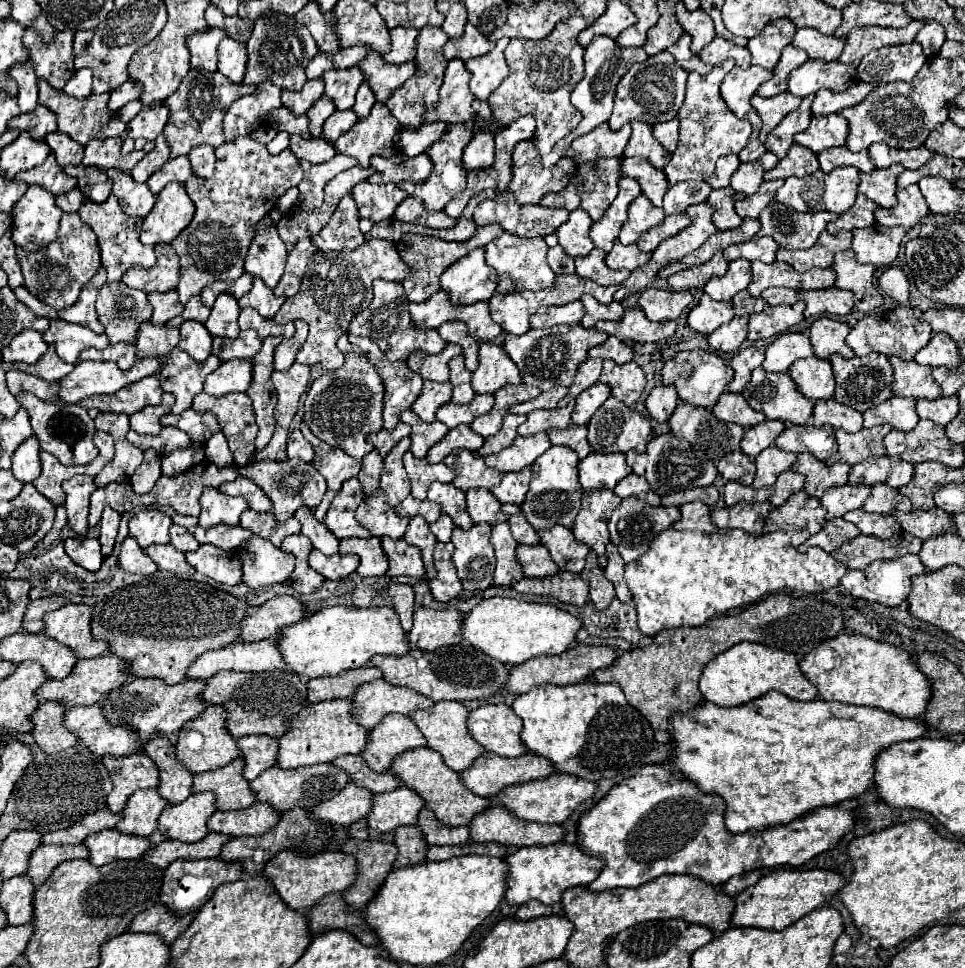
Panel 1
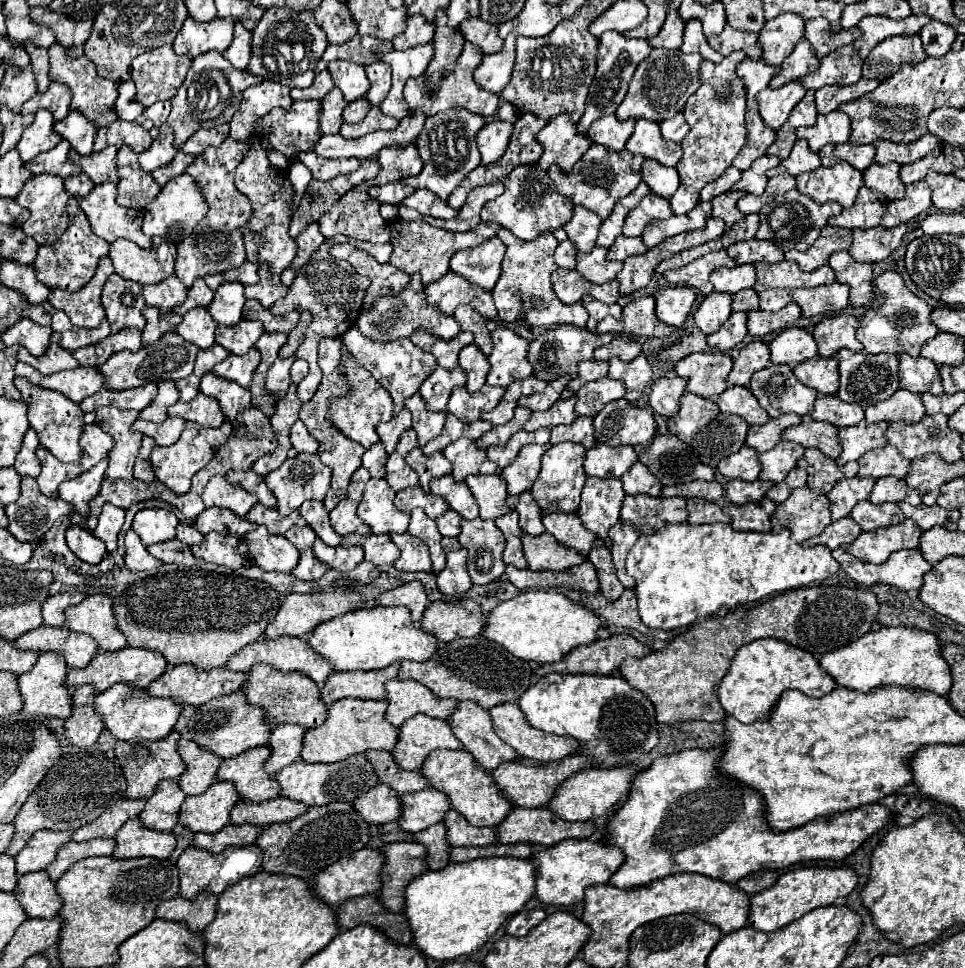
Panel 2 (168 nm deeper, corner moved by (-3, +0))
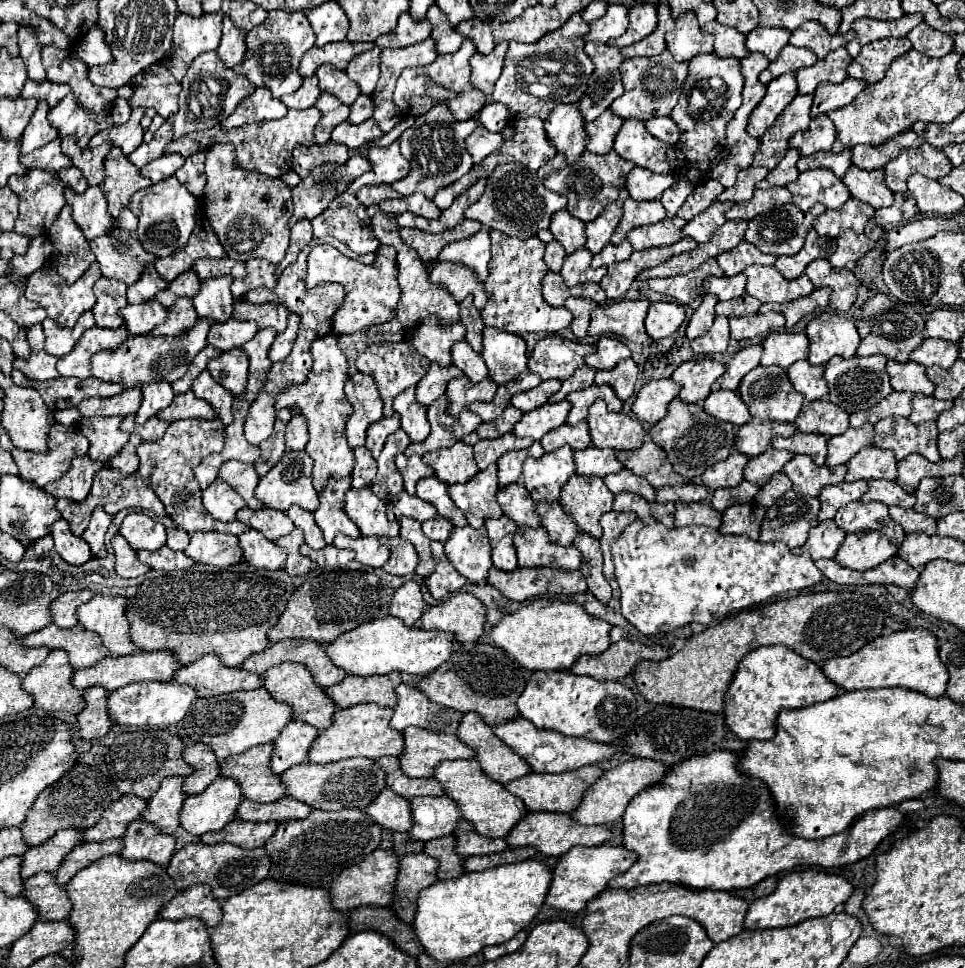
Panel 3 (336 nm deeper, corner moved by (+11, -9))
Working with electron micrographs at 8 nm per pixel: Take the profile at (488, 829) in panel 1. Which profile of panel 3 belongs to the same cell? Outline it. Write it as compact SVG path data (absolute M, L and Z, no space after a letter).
M527 813L525 819L521 819L513 831L507 835L509 847L535 847L547 857L561 857L575 845L601 845L607 839L611 839L611 829L605 825L597 827L585 827L579 825L575 819L571 819L569 813Z

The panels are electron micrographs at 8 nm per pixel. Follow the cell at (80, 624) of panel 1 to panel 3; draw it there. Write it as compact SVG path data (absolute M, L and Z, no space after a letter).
M95 595L95 599L77 609L79 625L83 629L97 631L113 657L137 651L131 641L131 625L125 617L125 609L127 597L121 595Z

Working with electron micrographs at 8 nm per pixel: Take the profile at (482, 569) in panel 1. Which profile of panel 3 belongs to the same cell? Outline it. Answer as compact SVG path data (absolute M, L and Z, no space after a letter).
M455 527L453 535L445 543L445 553L457 573L461 573L473 583L487 581L487 571L493 563L485 527Z

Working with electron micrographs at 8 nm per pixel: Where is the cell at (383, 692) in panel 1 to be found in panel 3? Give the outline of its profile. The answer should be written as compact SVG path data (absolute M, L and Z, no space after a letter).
M405 683L397 687L397 697L399 703L391 719L393 729L403 731L405 727L415 725L421 729L433 729L435 733L457 733L463 713L429 701L423 691Z

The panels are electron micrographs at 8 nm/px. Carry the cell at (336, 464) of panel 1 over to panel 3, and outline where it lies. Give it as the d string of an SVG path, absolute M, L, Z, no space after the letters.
M325 335L321 339L315 339L311 343L311 355L313 355L313 369L309 373L309 379L305 385L299 387L289 387L289 391L280 393L275 400L275 410L297 405L301 413L309 419L309 443L305 451L313 459L313 487L317 491L323 489L325 481L329 477L343 479L353 473L355 459L353 459L353 449L347 445L345 437L345 423L353 415L353 407L347 403L345 397L345 381L347 381L347 371L349 371L349 361L337 347L337 337L335 335Z

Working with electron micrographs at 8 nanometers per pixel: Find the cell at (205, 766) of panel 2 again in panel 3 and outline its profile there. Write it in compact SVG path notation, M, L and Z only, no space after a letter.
M197 743L197 745L187 747L183 751L183 757L195 769L193 775L185 777L185 793L187 795L197 795L197 793L205 791L207 785L211 785L215 781L215 777L221 773L219 761L217 761L213 749L207 747L205 743Z

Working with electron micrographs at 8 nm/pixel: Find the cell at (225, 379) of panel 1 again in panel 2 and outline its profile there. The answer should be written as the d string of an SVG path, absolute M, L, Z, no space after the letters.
M253 348L251 352L247 352L245 356L235 356L235 354L229 354L221 364L217 364L213 368L213 374L219 376L219 378L225 378L225 380L231 380L231 382L237 382L241 386L249 386L251 382L251 376L255 372L255 368L259 366L259 352Z

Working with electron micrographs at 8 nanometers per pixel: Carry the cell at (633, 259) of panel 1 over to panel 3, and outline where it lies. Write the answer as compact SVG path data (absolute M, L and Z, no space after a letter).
M625 239L625 241L621 241L619 245L605 245L597 255L593 255L593 263L591 263L591 267L593 269L597 269L597 267L601 267L601 265L611 265L611 263L617 263L617 261L625 261L629 255L633 253L633 247L631 247L631 243Z

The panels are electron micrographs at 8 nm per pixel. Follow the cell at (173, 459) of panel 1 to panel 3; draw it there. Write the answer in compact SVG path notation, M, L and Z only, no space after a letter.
M181 419L173 421L165 433L165 437L141 443L137 447L139 455L139 475L145 479L145 483L155 491L159 501L165 505L167 515L173 519L177 527L183 527L187 533L195 531L221 531L231 535L241 535L247 525L241 521L217 521L211 515L207 515L201 509L201 487L193 475L193 467L201 463L201 459L213 451L223 449L225 439L225 427L221 421L207 421L207 419Z

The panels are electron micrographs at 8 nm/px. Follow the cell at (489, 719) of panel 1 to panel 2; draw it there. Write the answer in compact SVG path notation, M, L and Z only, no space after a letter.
M515 702L493 706L489 714L495 734L523 758L553 762L569 756L571 746L575 746L569 738L555 738L555 734L539 734L539 730L531 730Z

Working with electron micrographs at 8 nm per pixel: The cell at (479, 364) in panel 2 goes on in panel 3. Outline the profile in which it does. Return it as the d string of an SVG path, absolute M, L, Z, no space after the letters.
M459 341L453 345L453 363L457 367L461 367L473 383L487 377L487 367L485 367L483 357L479 353L475 353L469 347L469 343L465 343L465 341Z

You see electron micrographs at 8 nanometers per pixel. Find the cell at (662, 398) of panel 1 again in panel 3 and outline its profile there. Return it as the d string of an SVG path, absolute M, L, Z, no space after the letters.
M657 379L649 381L641 387L637 393L637 399L633 403L633 413L639 421L645 421L649 425L655 425L663 419L667 413L667 405L677 397L681 391L681 385L677 385L673 379Z

